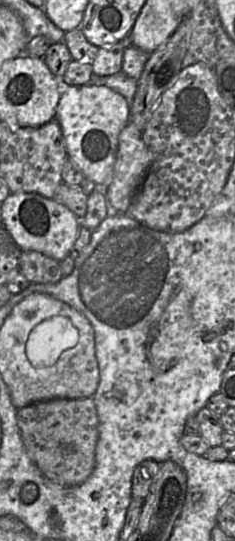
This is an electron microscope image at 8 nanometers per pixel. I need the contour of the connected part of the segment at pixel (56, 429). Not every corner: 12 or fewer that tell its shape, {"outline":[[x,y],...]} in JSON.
{"outline":[[93,397],[17,410],[27,453],[50,481],[92,474]]}

